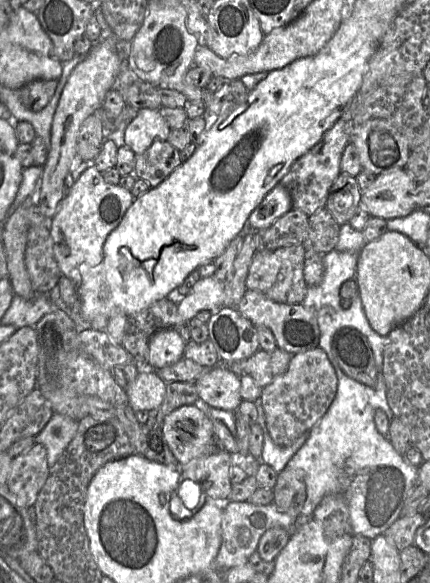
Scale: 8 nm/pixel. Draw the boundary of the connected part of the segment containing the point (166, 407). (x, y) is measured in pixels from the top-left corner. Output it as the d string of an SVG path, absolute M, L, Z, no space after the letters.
M171 382L166 385L164 401L157 408L149 411L146 424L151 428L161 427L164 416L184 405L196 405L199 395L195 383Z

